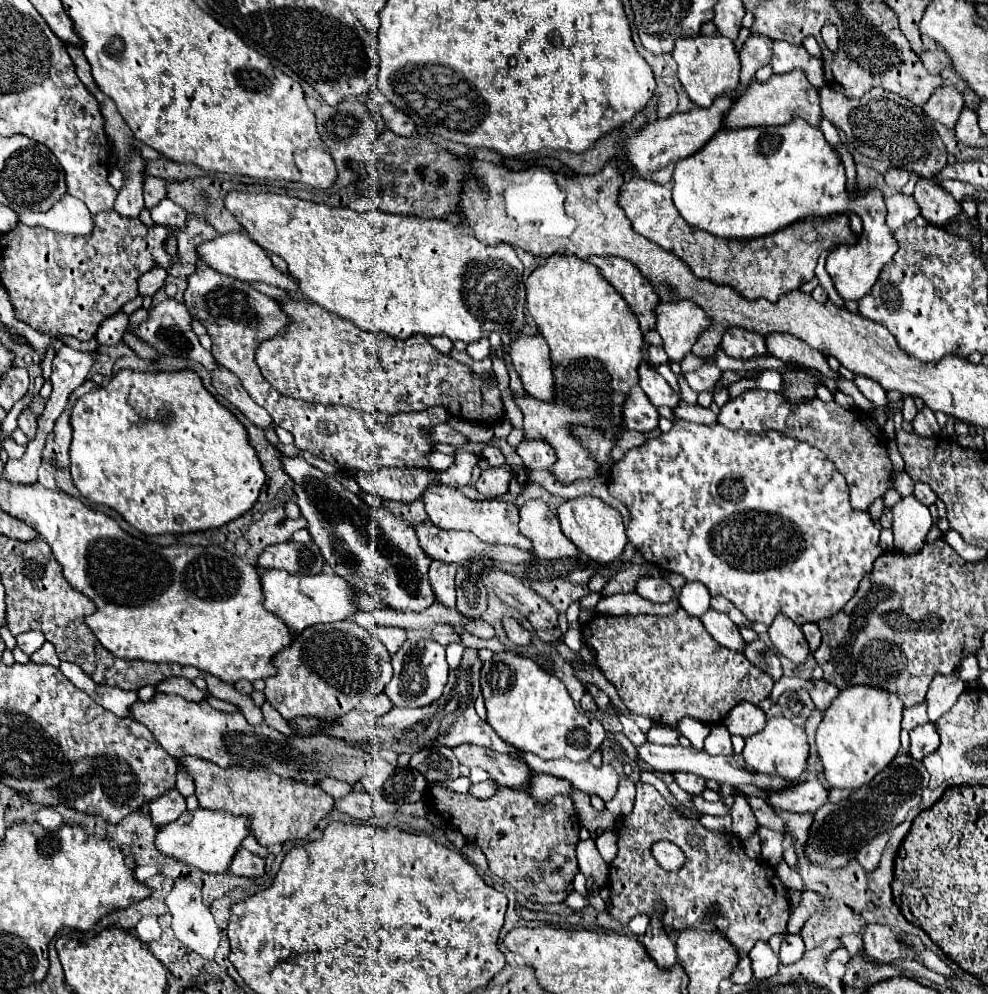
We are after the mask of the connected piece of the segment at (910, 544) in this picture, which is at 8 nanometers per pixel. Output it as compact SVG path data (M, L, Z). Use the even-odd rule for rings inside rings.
M904 497L892 509L894 513L894 547L906 555L919 552L924 546L924 539L933 526L933 519L926 505L916 501L916 497Z

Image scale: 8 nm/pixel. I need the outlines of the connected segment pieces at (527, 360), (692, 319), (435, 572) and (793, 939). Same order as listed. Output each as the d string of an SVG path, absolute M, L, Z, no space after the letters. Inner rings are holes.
M516 335L510 341L510 359L524 389L536 399L548 401L554 395L548 345L540 335Z
M688 299L680 303L658 303L656 307L656 331L671 361L680 362L690 353L690 347L698 335L708 329L708 323L712 323L712 319L704 315L704 309Z
M430 563L430 583L436 593L436 599L446 607L454 607L456 603L456 587L454 587L456 565L454 563Z
M786 935L780 947L780 953L778 953L780 961L784 965L790 965L790 963L796 963L802 955L804 955L804 943L800 935Z

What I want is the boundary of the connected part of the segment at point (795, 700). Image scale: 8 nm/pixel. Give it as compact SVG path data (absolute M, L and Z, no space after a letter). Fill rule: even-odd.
M792 689L792 691L782 693L778 699L778 705L780 705L784 717L796 725L804 725L804 721L814 711L812 697L804 689Z

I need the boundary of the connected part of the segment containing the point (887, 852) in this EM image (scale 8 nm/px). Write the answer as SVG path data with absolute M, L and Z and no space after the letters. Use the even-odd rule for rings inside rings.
M920 807L914 809L914 811L910 811L908 817L904 819L904 823L900 823L896 829L892 829L890 841L888 841L888 845L886 845L886 849L884 849L884 853L882 853L880 865L878 865L878 869L876 869L874 873L870 873L870 875L866 875L866 873L858 867L858 861L850 861L850 863L848 863L846 867L842 867L842 869L826 869L826 867L820 867L820 865L812 865L812 863L802 855L804 843L806 843L806 837L808 837L808 829L810 829L810 823L812 823L812 815L810 815L810 813L802 813L802 815L800 815L800 813L778 811L778 815L784 819L786 827L790 829L790 833L792 833L792 837L794 837L794 847L796 847L796 855L798 855L798 873L800 873L800 877L802 877L802 881L804 881L804 889L812 889L812 891L820 893L822 897L830 897L830 899L832 899L832 903L830 903L828 909L818 911L818 913L806 923L806 933L802 933L802 935L806 935L804 939L808 939L808 943L810 943L812 939L818 939L818 937L822 937L822 941L824 941L824 939L828 939L828 937L844 937L844 935L848 935L850 929L852 929L852 931L856 929L856 923L854 923L854 919L852 919L852 913L854 913L854 915L860 913L860 915L866 919L866 923L884 923L886 927L896 927L896 931L904 931L904 933L914 933L914 935L918 935L918 937L922 939L922 943L924 943L928 949L932 949L932 951L936 951L936 953L942 955L942 951L934 945L934 941L932 941L920 927L916 927L916 925L912 925L912 923L908 923L908 921L904 919L904 915L902 915L900 909L898 909L898 905L896 905L894 899L892 899L892 889L890 889L896 851L898 851L902 839L908 835L910 825L912 825L912 821L914 821L914 817L916 817L918 811L920 811Z

